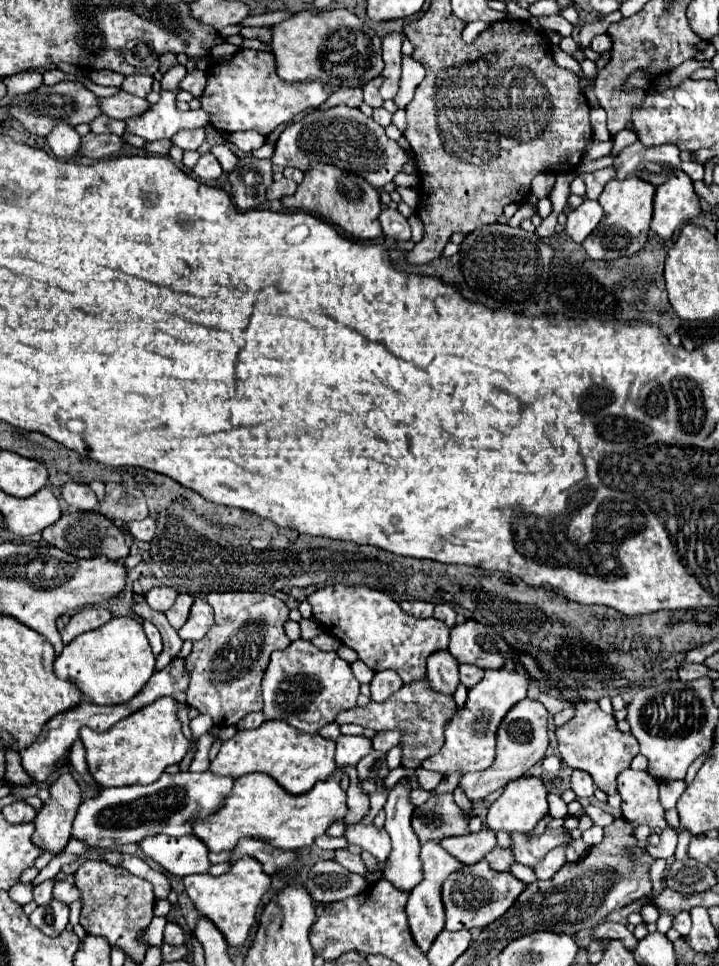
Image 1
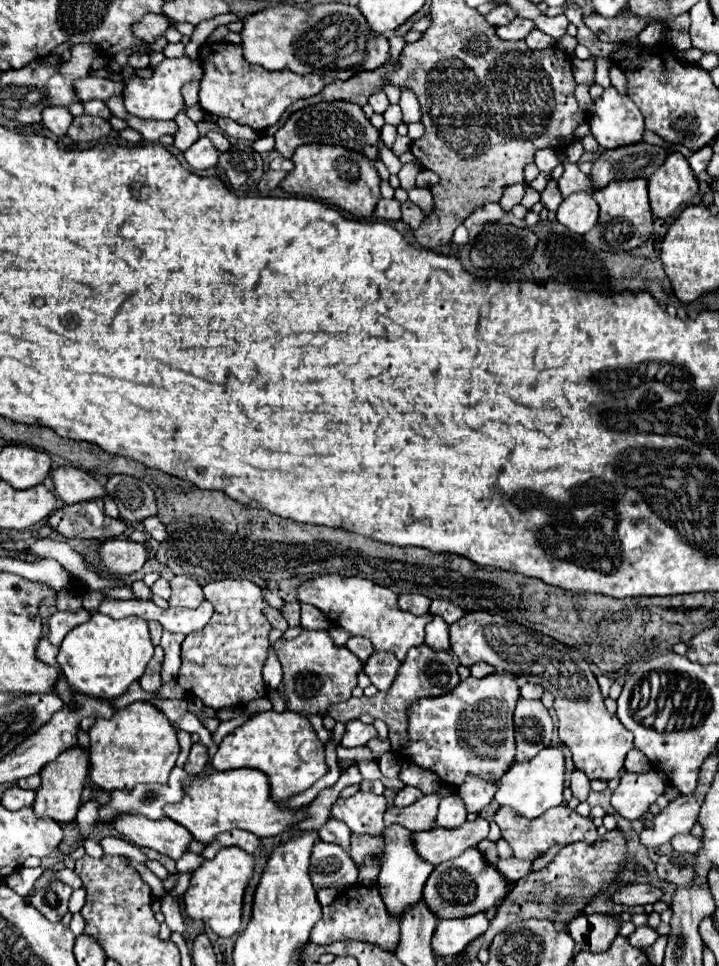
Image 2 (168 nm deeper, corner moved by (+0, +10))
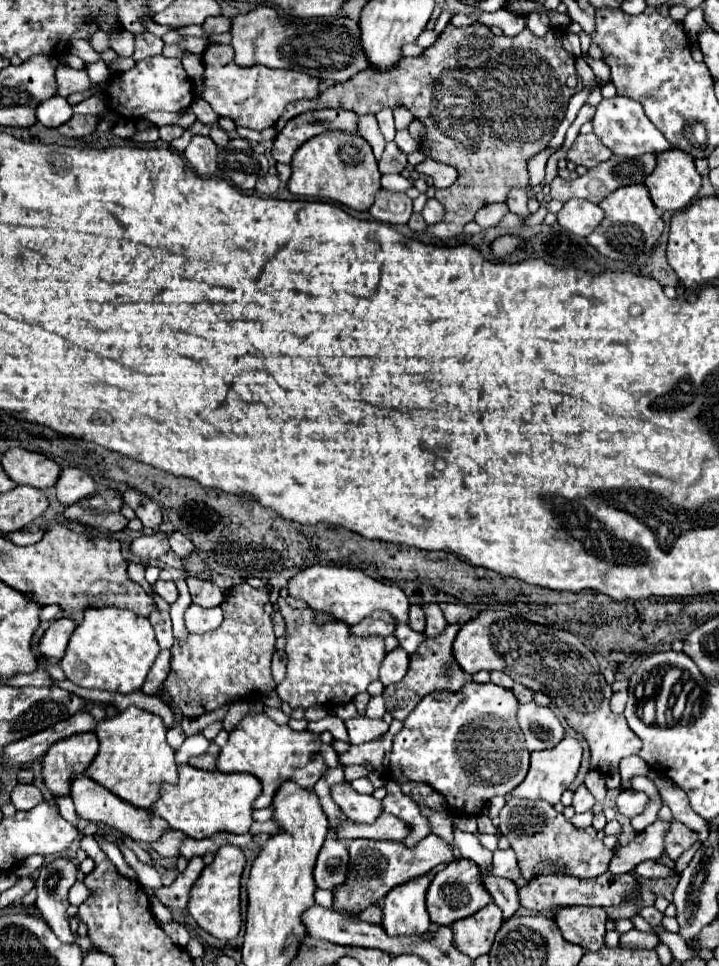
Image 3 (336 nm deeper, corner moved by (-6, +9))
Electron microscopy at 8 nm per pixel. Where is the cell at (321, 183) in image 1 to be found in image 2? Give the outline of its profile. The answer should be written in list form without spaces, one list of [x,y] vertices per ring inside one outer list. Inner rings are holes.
[[[300,145],[292,155],[294,169],[284,177],[280,187],[286,193],[320,199],[334,207],[340,207],[356,217],[370,217],[374,205],[380,199],[380,177],[374,163],[358,151],[350,151],[340,145]]]

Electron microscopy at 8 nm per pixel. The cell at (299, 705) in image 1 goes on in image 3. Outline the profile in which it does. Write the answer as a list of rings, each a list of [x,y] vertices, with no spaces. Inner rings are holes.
[[[280,600],[280,612],[286,620],[286,654],[288,654],[288,672],[282,684],[276,686],[278,696],[288,702],[292,708],[310,708],[310,706],[336,706],[336,704],[348,704],[352,698],[368,688],[370,682],[378,678],[378,666],[384,658],[384,638],[356,638],[350,636],[348,624],[344,622],[328,622],[318,626],[314,622],[314,610],[294,610],[286,602]]]

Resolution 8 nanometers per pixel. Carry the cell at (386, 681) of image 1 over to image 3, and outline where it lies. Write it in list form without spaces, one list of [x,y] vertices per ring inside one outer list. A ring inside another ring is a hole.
[[[394,648],[384,656],[380,664],[380,682],[384,686],[396,684],[404,678],[406,670],[408,670],[408,654],[402,648]]]

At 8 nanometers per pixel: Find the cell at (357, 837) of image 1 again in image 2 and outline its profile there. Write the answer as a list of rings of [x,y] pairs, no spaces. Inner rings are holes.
[[[358,791],[352,797],[338,799],[332,805],[332,817],[344,821],[352,833],[362,835],[376,835],[384,831],[384,821],[382,815],[386,811],[386,799],[384,795],[374,795],[374,793],[364,793]]]

